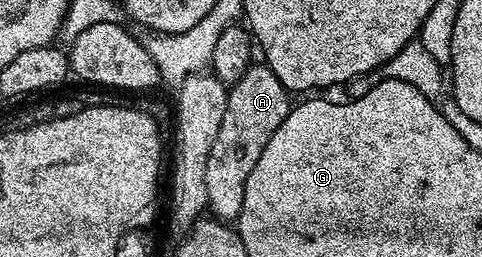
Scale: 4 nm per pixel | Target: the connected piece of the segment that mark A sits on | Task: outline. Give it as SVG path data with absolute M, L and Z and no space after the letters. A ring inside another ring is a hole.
M253 64L236 82L231 83L226 100L226 112L222 112L222 125L214 136L214 148L210 148L210 160L206 160L206 196L211 217L225 223L237 221L242 212L244 185L262 156L262 148L270 144L270 136L278 132L282 120L290 109L290 92L274 76L269 66Z

